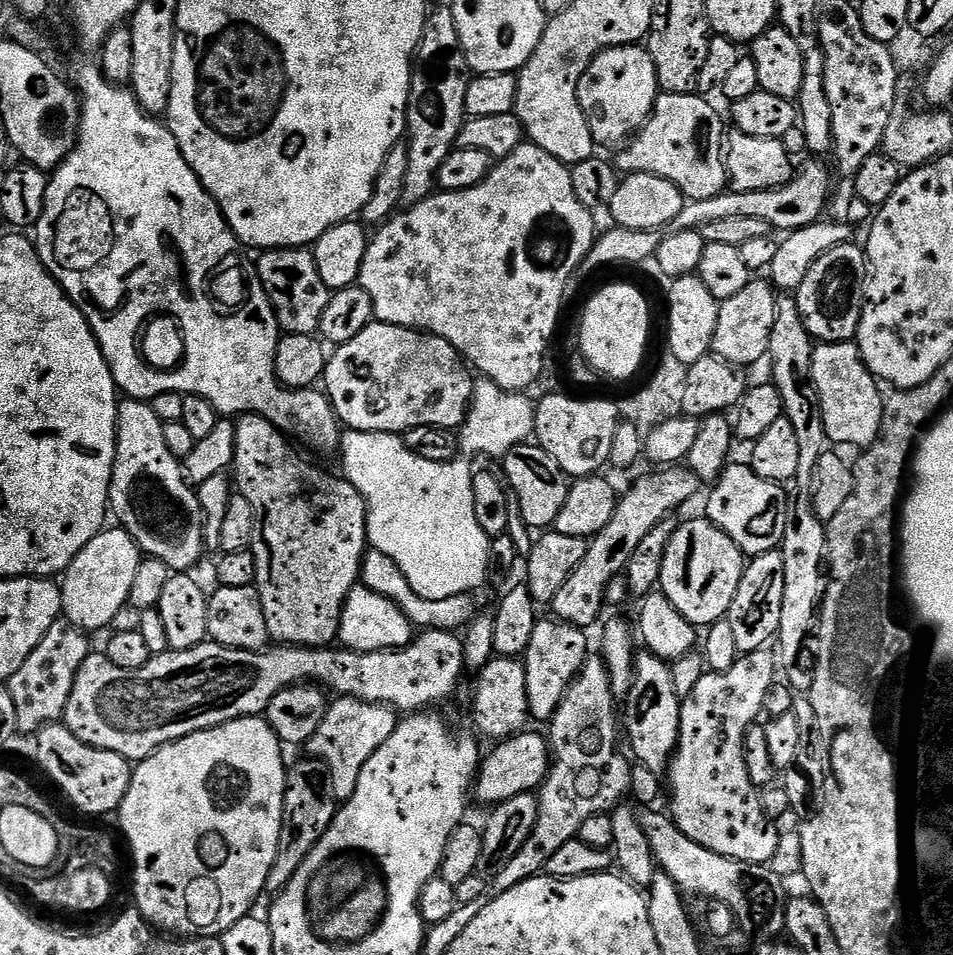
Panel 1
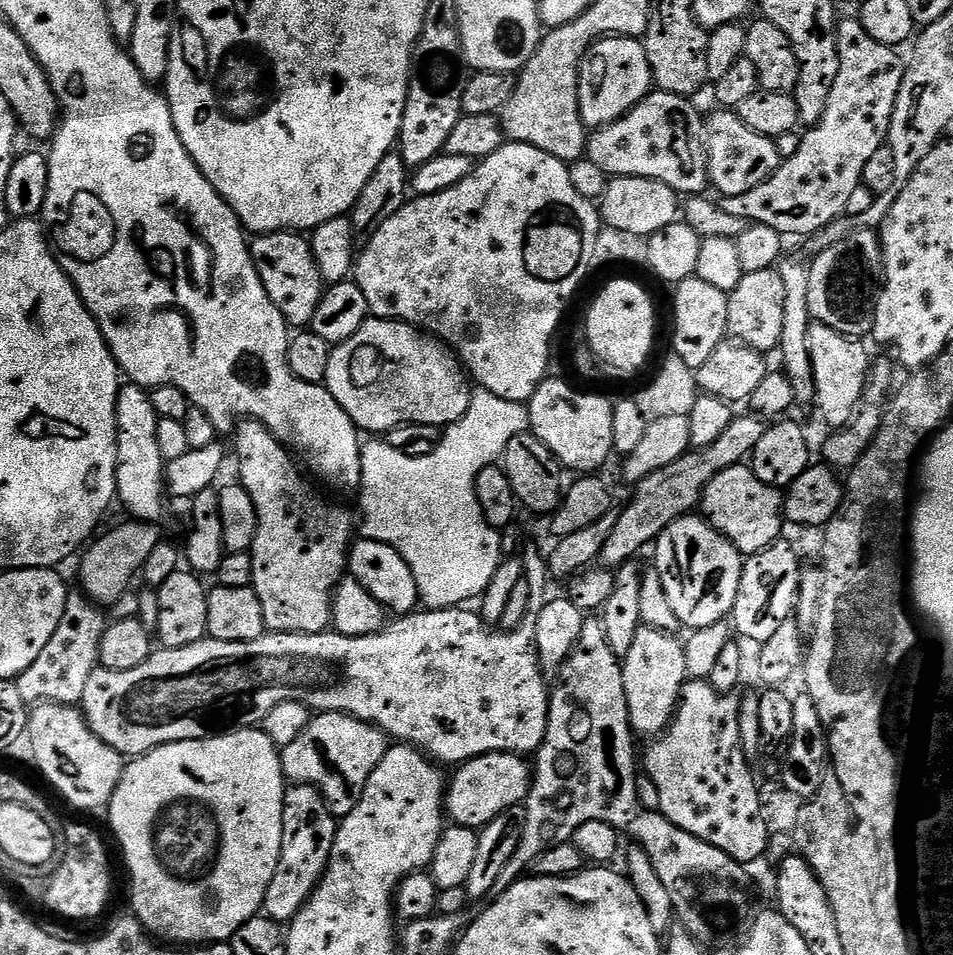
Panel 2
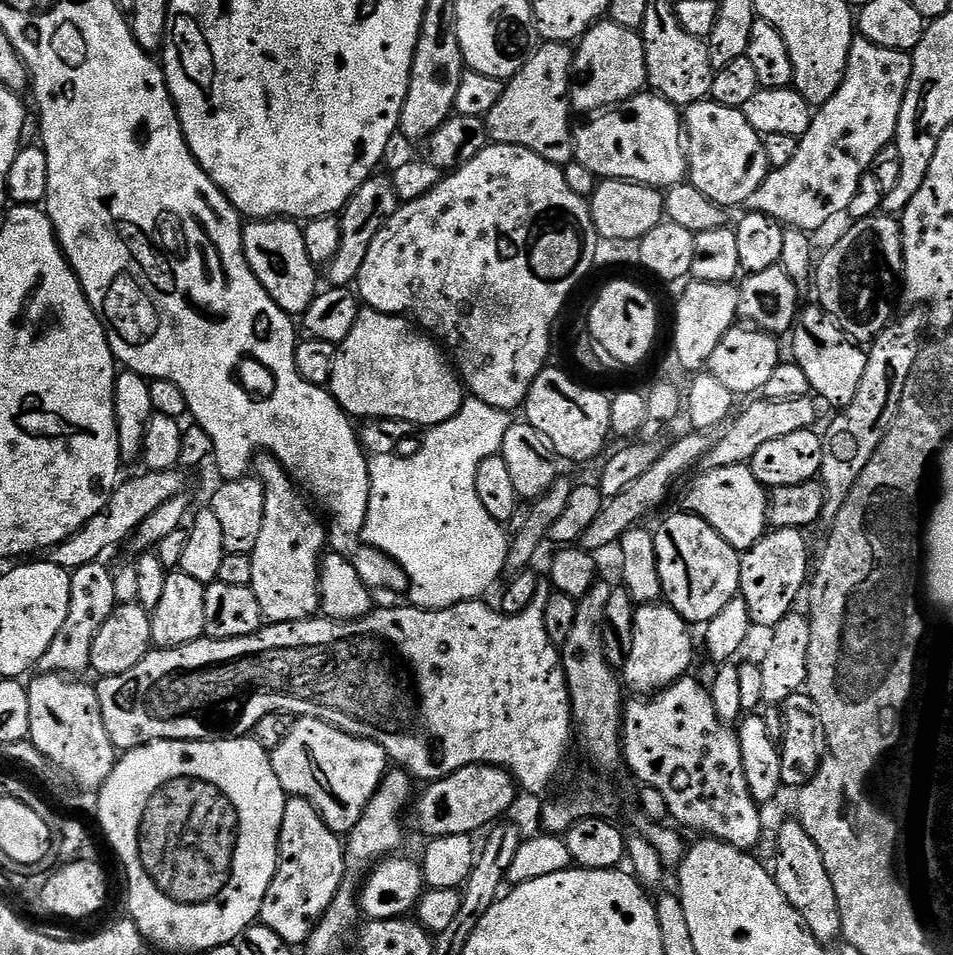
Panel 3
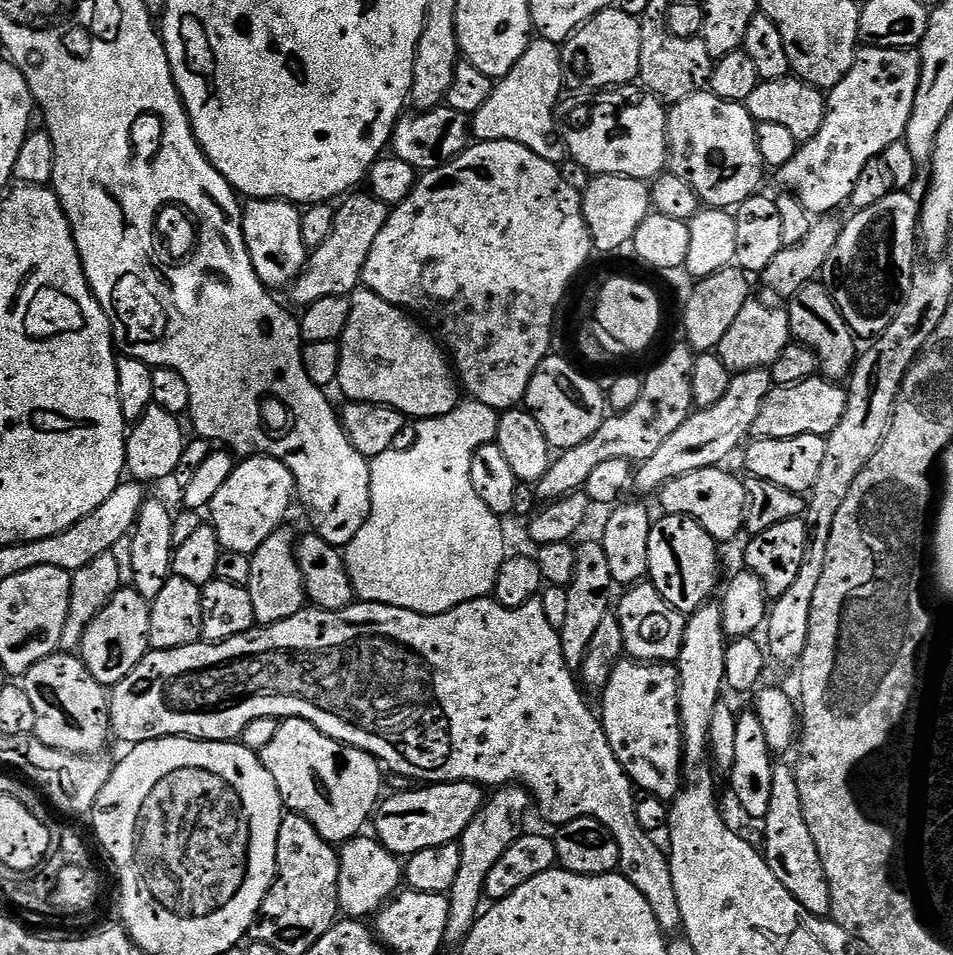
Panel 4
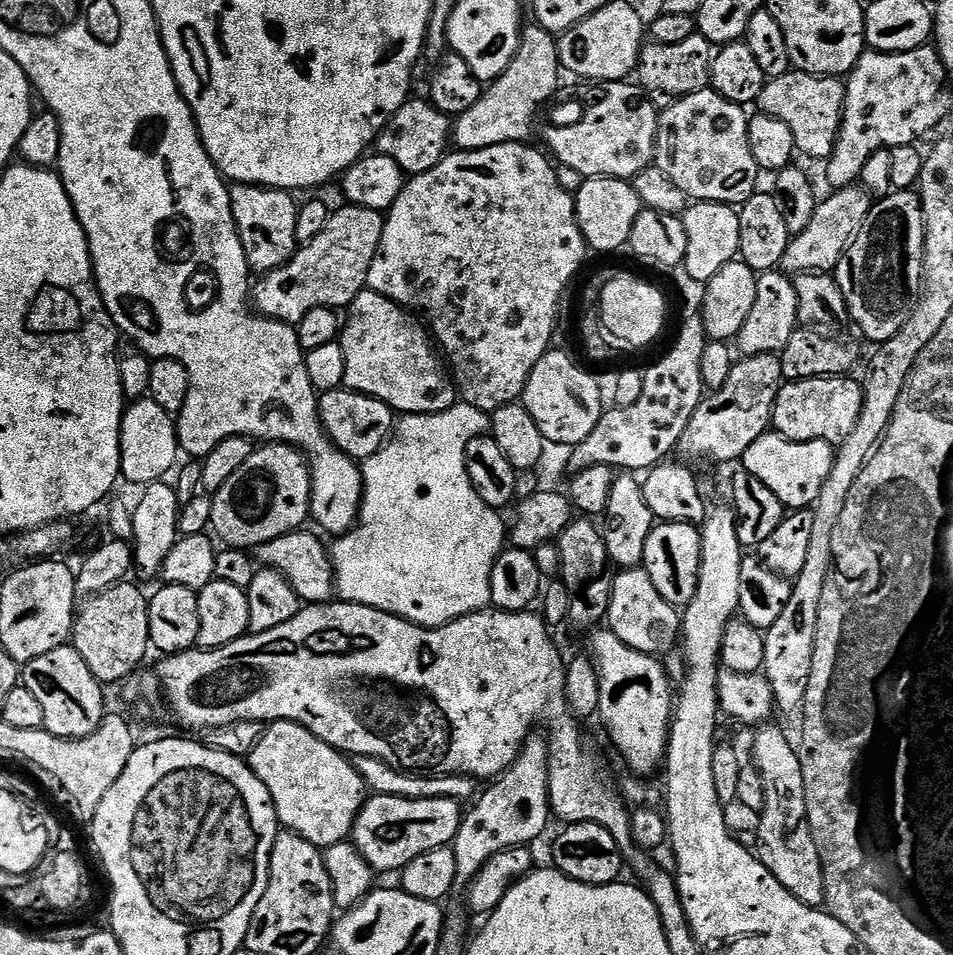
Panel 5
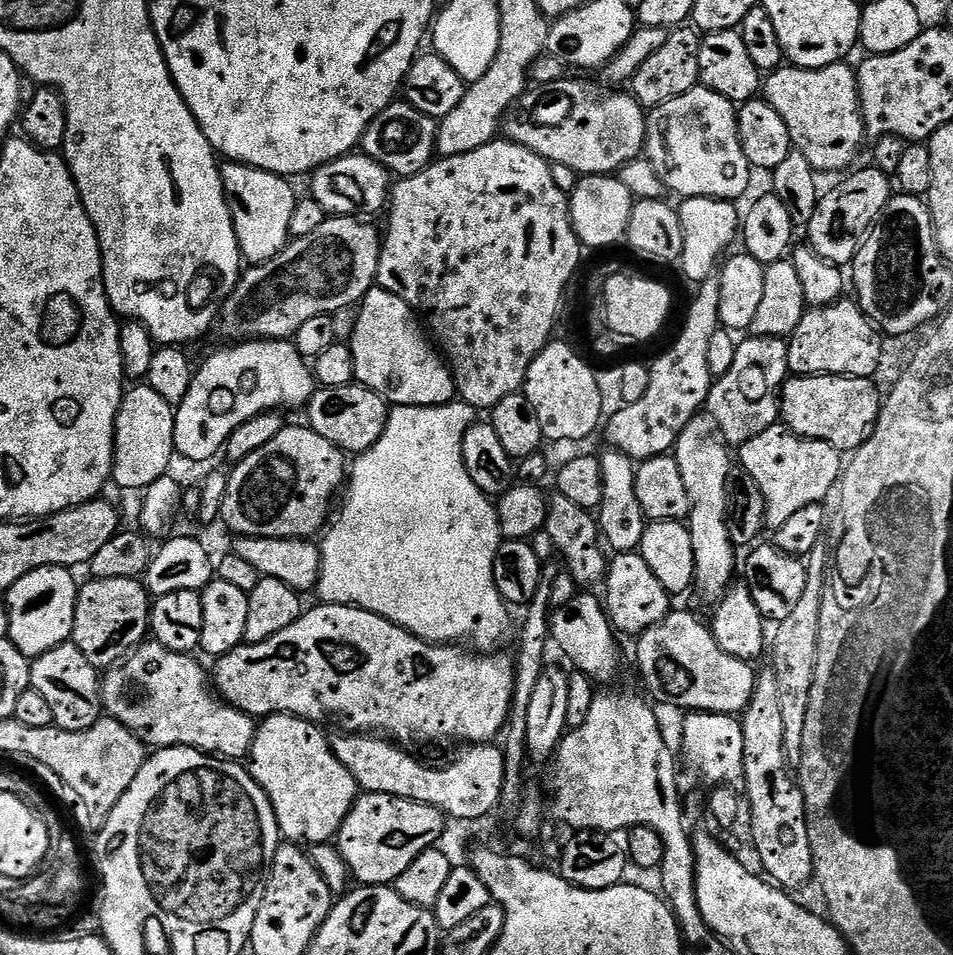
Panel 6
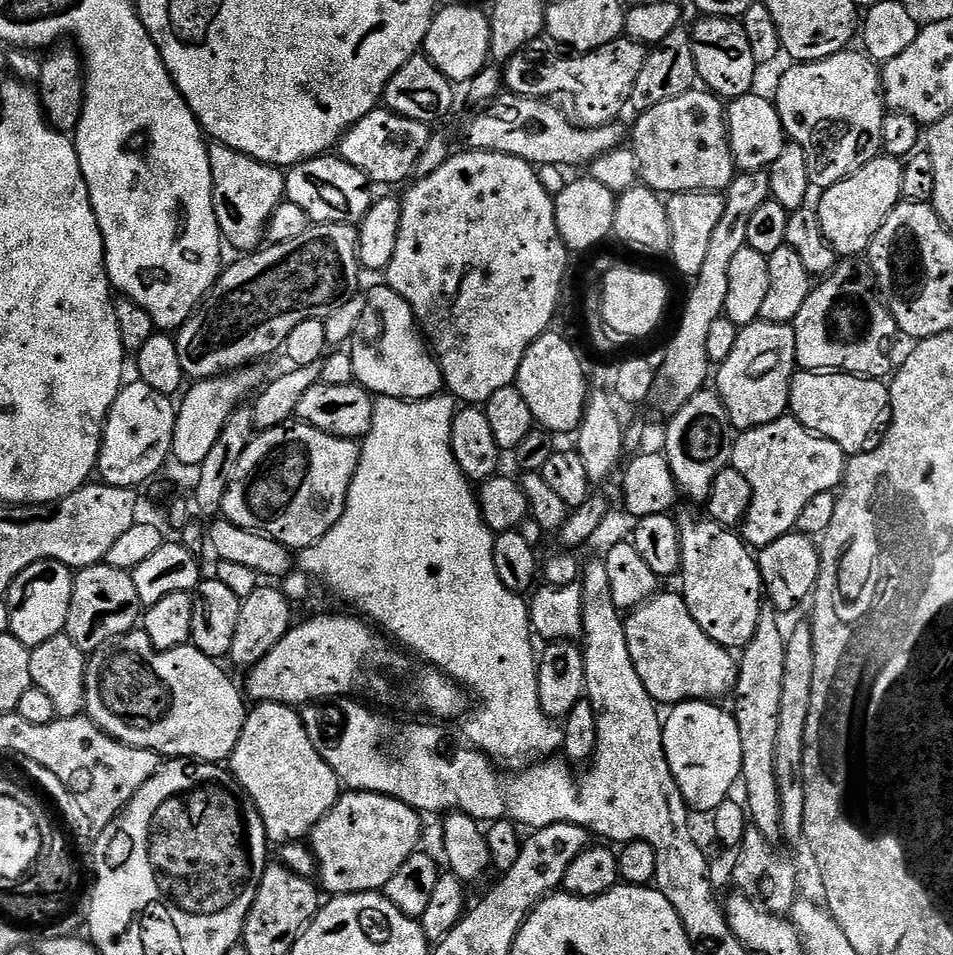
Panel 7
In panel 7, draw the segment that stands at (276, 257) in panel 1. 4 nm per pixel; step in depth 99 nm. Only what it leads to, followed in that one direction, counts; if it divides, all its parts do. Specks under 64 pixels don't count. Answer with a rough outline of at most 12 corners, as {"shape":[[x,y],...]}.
{"shape":[[209,143],[225,245],[251,254],[285,203],[285,173]]}

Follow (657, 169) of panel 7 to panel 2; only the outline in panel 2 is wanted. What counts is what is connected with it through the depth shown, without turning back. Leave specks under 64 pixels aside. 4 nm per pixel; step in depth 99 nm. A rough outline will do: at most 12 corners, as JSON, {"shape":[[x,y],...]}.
{"shape":[[732,110],[706,120],[708,176],[746,194],[782,163],[776,141]]}

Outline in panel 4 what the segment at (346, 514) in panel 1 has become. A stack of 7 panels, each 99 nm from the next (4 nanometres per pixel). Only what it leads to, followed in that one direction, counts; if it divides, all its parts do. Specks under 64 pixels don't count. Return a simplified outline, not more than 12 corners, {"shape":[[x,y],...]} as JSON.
{"shape":[[281,526],[251,555],[256,624],[306,607],[296,540]]}

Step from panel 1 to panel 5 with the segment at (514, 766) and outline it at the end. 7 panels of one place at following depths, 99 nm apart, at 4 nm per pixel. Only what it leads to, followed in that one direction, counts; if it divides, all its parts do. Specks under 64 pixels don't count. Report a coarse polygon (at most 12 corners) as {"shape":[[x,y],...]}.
{"shape":[[373,795],[351,839],[377,872],[456,839],[450,797]]}

